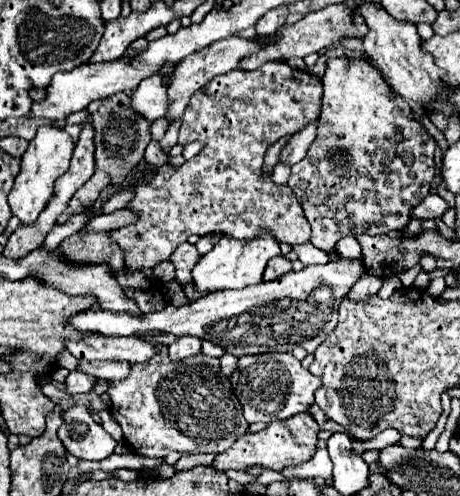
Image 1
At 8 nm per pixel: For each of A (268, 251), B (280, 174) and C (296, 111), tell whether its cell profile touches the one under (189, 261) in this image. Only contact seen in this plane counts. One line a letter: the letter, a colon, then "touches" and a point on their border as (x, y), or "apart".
A: touches (192, 269)
B: apart
C: touches (176, 247)

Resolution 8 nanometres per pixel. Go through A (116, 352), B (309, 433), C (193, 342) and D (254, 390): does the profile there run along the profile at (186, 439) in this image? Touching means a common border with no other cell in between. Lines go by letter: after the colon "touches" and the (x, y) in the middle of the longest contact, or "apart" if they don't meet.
A: touches (147, 359)
B: touches (232, 444)
C: touches (181, 359)
D: touches (238, 401)

